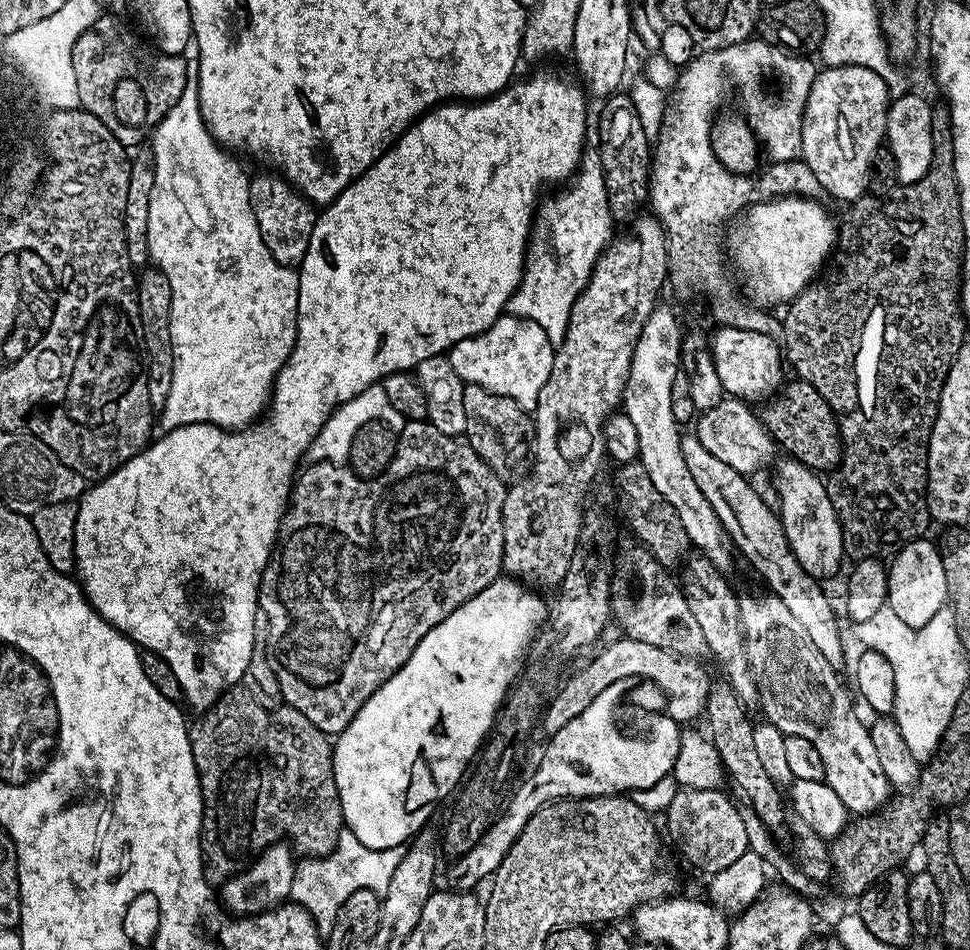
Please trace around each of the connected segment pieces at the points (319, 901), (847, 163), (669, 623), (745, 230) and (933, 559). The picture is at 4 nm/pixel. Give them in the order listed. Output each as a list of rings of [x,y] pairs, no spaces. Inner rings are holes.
[[[345,830],[337,837],[332,852],[325,856],[304,858],[297,863],[291,899],[303,906],[311,914],[317,930],[326,934],[334,926],[334,918],[338,918],[342,902],[346,902],[354,890],[365,888],[383,894],[386,886],[390,886],[390,878],[394,878],[394,870],[398,870],[401,855],[400,848],[374,850],[362,846],[352,832]]]
[[[862,66],[821,67],[816,73],[804,112],[804,147],[802,159],[814,172],[825,193],[836,200],[851,202],[868,192],[868,171],[874,154],[882,147],[888,131],[890,89],[874,70]]]
[[[633,543],[633,548],[628,548],[624,553],[619,553],[618,563],[614,568],[612,578],[612,614],[614,624],[621,628],[623,635],[630,640],[638,642],[650,642],[650,646],[658,646],[667,652],[673,652],[675,656],[686,656],[690,660],[703,661],[709,655],[705,635],[694,618],[693,611],[687,605],[687,598],[683,587],[672,577],[673,573],[664,568],[650,554],[650,550],[643,544]]]
[[[782,196],[765,200],[765,204],[756,204],[743,213],[744,221],[740,228],[733,230],[732,237],[726,240],[726,244],[731,255],[736,255],[737,268],[745,275],[744,288],[749,296],[747,299],[759,309],[772,310],[776,308],[775,304],[784,306],[791,302],[825,267],[826,261],[832,255],[832,249],[836,246],[838,220],[823,208],[819,199]]]
[[[928,538],[911,540],[896,553],[888,568],[887,608],[894,610],[911,628],[926,626],[948,604],[946,570],[942,570],[939,547]]]

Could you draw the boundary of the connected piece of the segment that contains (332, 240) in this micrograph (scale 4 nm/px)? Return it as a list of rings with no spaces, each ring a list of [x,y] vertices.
[[[548,72],[519,80],[509,83],[508,87],[496,95],[483,100],[445,102],[425,112],[388,151],[382,153],[354,183],[343,188],[331,204],[317,215],[306,258],[302,258],[298,265],[300,285],[296,341],[290,358],[272,382],[270,403],[263,418],[239,430],[219,428],[213,424],[191,424],[167,429],[161,440],[153,439],[137,456],[127,460],[120,468],[115,468],[104,480],[95,481],[80,497],[78,522],[74,522],[74,576],[84,597],[92,603],[93,610],[103,620],[110,622],[110,626],[114,626],[141,649],[158,654],[170,665],[180,683],[183,703],[197,708],[197,713],[207,712],[223,692],[237,687],[243,681],[246,666],[250,666],[252,651],[258,647],[256,616],[258,620],[260,579],[272,558],[276,535],[280,532],[280,523],[287,509],[289,481],[296,478],[301,460],[312,447],[314,438],[324,423],[337,408],[350,402],[350,398],[362,394],[362,390],[379,385],[385,376],[407,372],[426,362],[426,358],[447,353],[458,342],[484,332],[499,316],[505,315],[510,298],[520,285],[524,273],[524,256],[528,253],[532,218],[536,215],[536,205],[542,196],[540,184],[559,185],[579,169],[586,148],[584,131],[588,128],[589,101],[585,89],[579,83],[571,84]]]

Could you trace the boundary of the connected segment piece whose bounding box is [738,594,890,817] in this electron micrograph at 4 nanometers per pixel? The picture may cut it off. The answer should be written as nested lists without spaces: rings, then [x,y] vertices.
[[[771,594],[764,595],[764,598],[752,598],[741,595],[739,602],[740,627],[747,641],[745,654],[749,658],[749,670],[753,674],[754,682],[759,692],[759,709],[764,710],[763,719],[769,724],[778,726],[785,736],[797,736],[806,738],[806,742],[814,745],[814,750],[822,757],[824,767],[824,783],[842,798],[849,813],[857,817],[879,813],[879,808],[889,803],[890,785],[886,774],[882,771],[882,765],[878,762],[878,753],[874,751],[872,734],[867,723],[856,717],[852,709],[852,700],[840,681],[837,669],[822,654],[818,654],[818,646],[810,642],[810,634],[802,630],[798,618],[790,614],[780,598]]]

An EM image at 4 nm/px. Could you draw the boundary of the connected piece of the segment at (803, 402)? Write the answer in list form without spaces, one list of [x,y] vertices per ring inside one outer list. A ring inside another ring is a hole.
[[[799,378],[790,380],[779,389],[775,398],[769,399],[763,405],[765,406],[764,412],[762,411],[764,426],[777,445],[783,451],[784,448],[788,451],[785,453],[791,459],[798,461],[799,464],[805,464],[817,474],[831,473],[832,469],[840,463],[840,455],[844,453],[844,444],[840,440],[840,427],[834,410],[830,410],[826,398],[822,398],[822,394],[818,394],[818,390],[810,386],[810,382]]]

